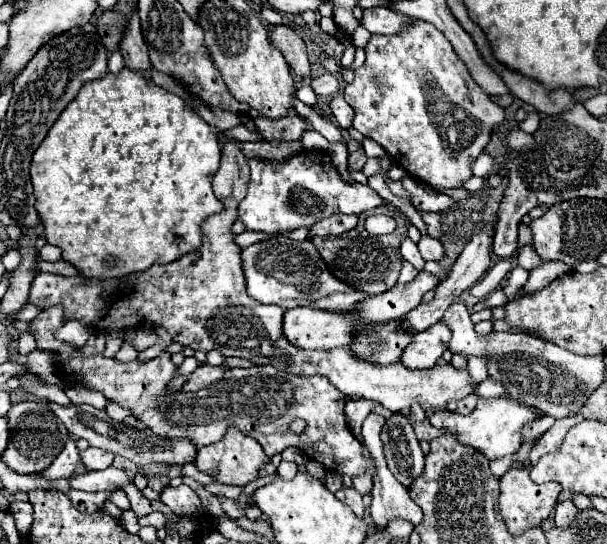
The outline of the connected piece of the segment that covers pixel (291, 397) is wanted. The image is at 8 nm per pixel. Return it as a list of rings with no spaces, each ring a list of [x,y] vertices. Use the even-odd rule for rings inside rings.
[[[63,305],[41,309],[41,313],[29,323],[37,349],[57,355],[61,379],[67,385],[83,385],[103,393],[109,401],[129,409],[133,417],[141,419],[159,437],[191,437],[195,445],[203,447],[219,441],[225,429],[235,425],[249,437],[257,439],[267,457],[273,457],[287,447],[297,447],[309,459],[315,459],[341,475],[355,477],[365,471],[361,443],[355,439],[345,421],[343,393],[339,393],[327,377],[295,377],[279,373],[279,369],[271,365],[253,365],[247,369],[231,369],[225,379],[205,387],[205,391],[169,391],[167,385],[177,375],[177,365],[171,361],[167,351],[161,353],[159,359],[133,359],[129,363],[109,359],[103,353],[87,357],[81,347],[63,343],[55,337],[55,331],[59,331],[63,323]],[[295,417],[307,421],[307,429],[301,435],[293,435],[289,431],[289,421]]]

